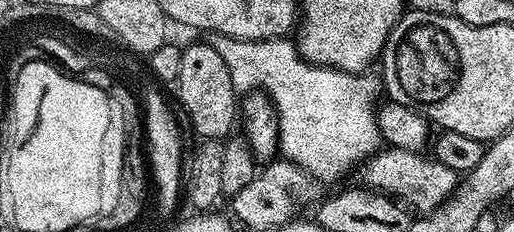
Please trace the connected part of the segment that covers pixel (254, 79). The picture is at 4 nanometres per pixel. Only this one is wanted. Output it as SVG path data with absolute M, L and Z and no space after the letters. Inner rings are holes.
M222 34L212 35L211 45L215 48L215 52L219 52L219 56L223 56L223 64L227 64L227 72L231 72L231 84L233 89L238 92L257 92L262 88L264 93L269 95L269 101L277 110L277 140L279 143L279 154L282 159L296 162L302 166L306 172L316 178L318 183L333 182L340 174L345 174L349 169L360 167L362 163L373 157L382 145L381 133L377 127L377 110L373 106L373 97L376 96L377 90L379 94L379 82L376 77L369 78L364 82L364 77L356 74L345 74L341 70L332 70L329 66L312 66L309 62L301 57L297 51L296 45L288 37L284 38L268 38L262 42L239 42L231 36L223 36Z

